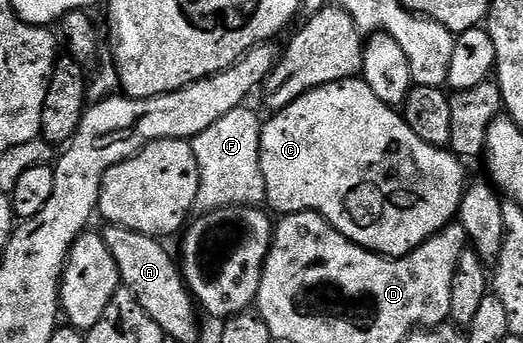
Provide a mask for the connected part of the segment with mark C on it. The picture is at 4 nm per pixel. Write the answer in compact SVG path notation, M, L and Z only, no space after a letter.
M361 77L346 78L343 82L333 82L317 86L306 94L301 94L291 106L283 110L271 113L262 123L262 135L260 136L260 172L264 172L264 188L266 189L265 205L275 215L298 214L302 210L313 210L315 214L324 216L346 238L350 238L358 246L366 250L372 250L387 258L403 258L410 254L420 244L427 242L434 234L439 234L446 226L451 225L458 218L458 209L462 203L462 195L466 193L468 179L463 159L456 157L449 149L432 144L424 144L416 132L407 124L405 117L395 107L384 104L372 92L370 85Z

